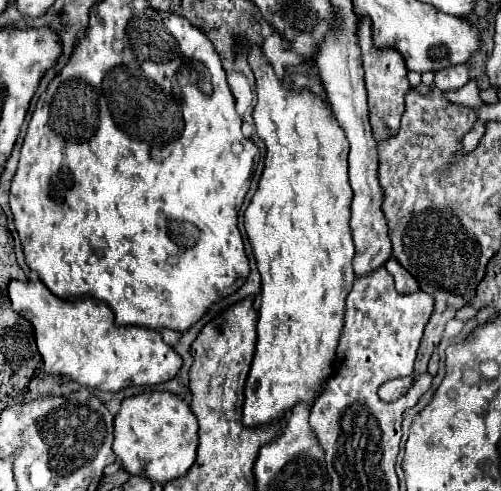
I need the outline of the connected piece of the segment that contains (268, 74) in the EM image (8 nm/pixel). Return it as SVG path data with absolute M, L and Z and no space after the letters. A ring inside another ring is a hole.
M259 46L251 48L249 66L257 80L253 120L257 134L267 146L265 170L261 174L259 188L245 210L245 230L261 274L261 306L255 358L245 382L241 422L247 428L255 428L281 420L295 404L311 406L321 394L325 380L333 372L335 350L343 330L345 298L355 280L351 266L355 248L349 228L353 200L353 190L347 180L349 142L343 128L333 120L329 104L325 104L317 94L307 88L299 92L285 90Z

